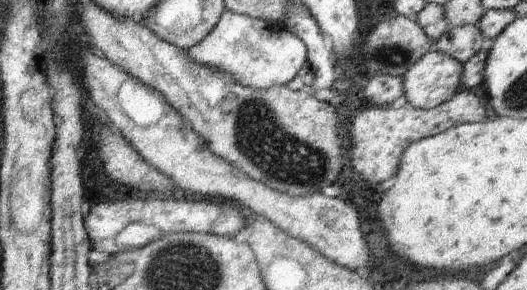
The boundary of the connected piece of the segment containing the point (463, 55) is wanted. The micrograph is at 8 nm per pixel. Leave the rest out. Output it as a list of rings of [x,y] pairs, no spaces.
[[[475,25],[449,26],[449,30],[433,44],[433,49],[453,57],[462,65],[480,50],[488,50],[492,40],[485,38]]]

